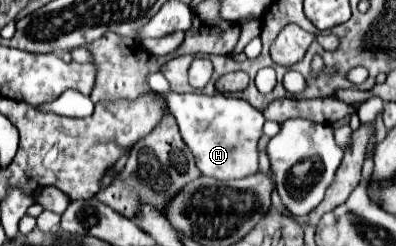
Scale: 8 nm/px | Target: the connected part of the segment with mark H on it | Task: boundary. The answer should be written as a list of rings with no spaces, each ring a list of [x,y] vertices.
[[[173,93],[173,95],[175,97],[171,97],[171,99],[167,95],[169,111],[177,119],[181,137],[187,143],[187,147],[191,149],[191,153],[195,157],[195,163],[197,163],[197,167],[203,175],[219,179],[219,181],[231,181],[231,179],[249,177],[249,175],[259,171],[257,143],[263,135],[263,123],[265,123],[265,117],[263,117],[261,111],[257,111],[255,107],[251,107],[247,101],[243,101],[239,97],[231,97],[231,95],[223,95],[223,93],[217,93],[217,95],[211,95],[211,97],[197,95],[197,93],[187,93],[185,97],[181,97],[183,103],[181,103],[181,99],[177,103],[177,93]]]

